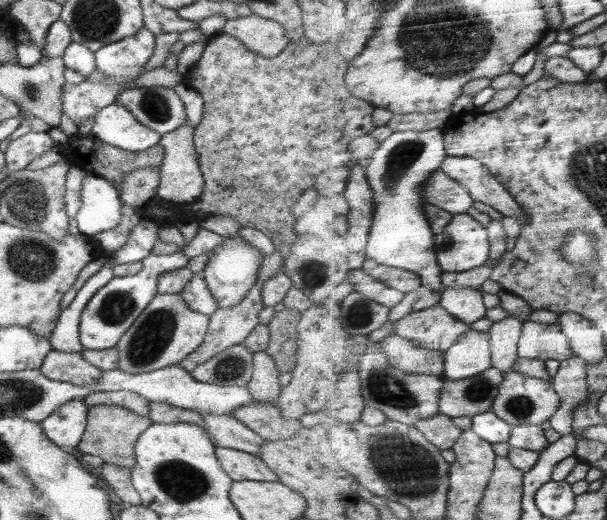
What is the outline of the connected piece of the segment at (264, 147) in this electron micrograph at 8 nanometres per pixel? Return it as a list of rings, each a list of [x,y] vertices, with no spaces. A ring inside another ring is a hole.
[[[220,32],[215,36],[211,36],[206,43],[205,50],[203,50],[203,56],[197,60],[193,65],[193,68],[185,75],[184,82],[195,88],[201,99],[203,99],[203,118],[201,122],[194,127],[194,148],[196,150],[199,168],[203,175],[204,188],[201,192],[201,196],[197,198],[197,202],[187,203],[175,203],[167,200],[162,200],[160,197],[153,198],[149,202],[149,205],[145,208],[129,208],[127,204],[123,203],[123,218],[121,223],[113,230],[107,230],[106,232],[98,233],[92,238],[100,245],[102,251],[105,254],[113,254],[117,250],[120,250],[128,240],[131,238],[131,230],[137,226],[139,221],[143,218],[155,219],[161,226],[169,226],[172,224],[178,224],[180,222],[189,221],[201,221],[209,216],[215,216],[222,214],[223,216],[232,216],[236,219],[243,228],[255,228],[260,229],[266,236],[271,238],[273,245],[276,247],[275,252],[280,252],[286,261],[288,257],[288,247],[296,240],[297,232],[295,232],[295,217],[293,216],[292,206],[296,203],[297,199],[303,192],[307,191],[312,194],[313,186],[316,184],[316,176],[325,172],[325,170],[331,170],[331,168],[343,168],[351,164],[351,144],[353,140],[360,136],[372,134],[376,130],[375,122],[373,122],[373,112],[377,110],[377,105],[371,103],[371,101],[362,99],[352,92],[352,89],[348,87],[346,77],[348,76],[351,63],[341,54],[340,44],[315,44],[311,43],[305,36],[297,43],[291,41],[281,54],[274,56],[273,58],[265,58],[264,56],[255,54],[255,52],[249,50],[234,36]]]

